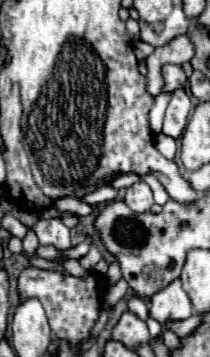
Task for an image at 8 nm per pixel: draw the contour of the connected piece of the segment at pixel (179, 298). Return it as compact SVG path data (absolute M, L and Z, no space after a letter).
M174 279L162 291L150 297L150 315L160 323L170 319L186 319L192 315L192 311L192 301L182 289L180 279Z

